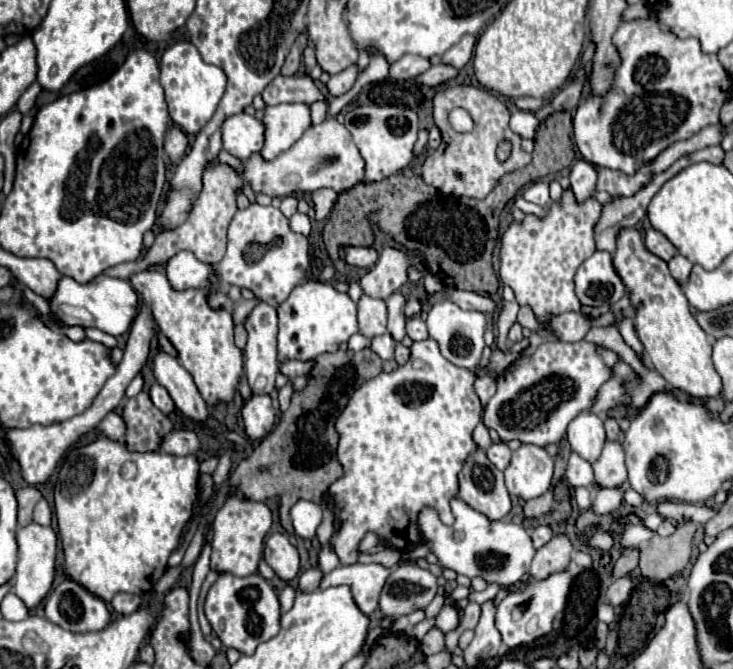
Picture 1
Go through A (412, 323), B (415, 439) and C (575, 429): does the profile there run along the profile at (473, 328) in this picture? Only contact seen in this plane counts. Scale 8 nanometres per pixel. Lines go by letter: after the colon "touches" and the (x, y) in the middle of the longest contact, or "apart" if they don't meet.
A: touches (426, 328)
B: touches (448, 359)
C: apart

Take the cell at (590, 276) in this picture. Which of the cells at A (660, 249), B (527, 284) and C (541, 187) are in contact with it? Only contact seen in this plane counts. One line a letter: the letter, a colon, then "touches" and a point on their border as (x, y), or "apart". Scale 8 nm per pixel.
A: apart
B: touches (575, 274)
C: apart

